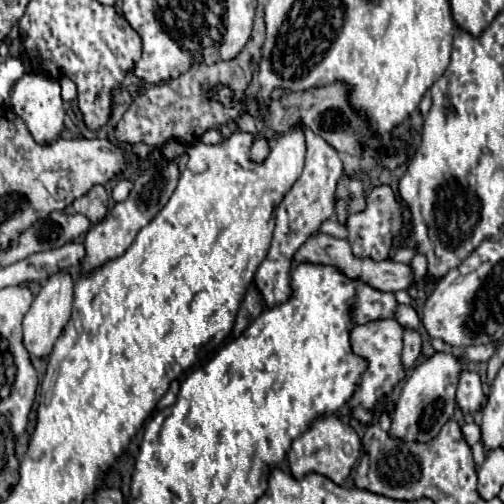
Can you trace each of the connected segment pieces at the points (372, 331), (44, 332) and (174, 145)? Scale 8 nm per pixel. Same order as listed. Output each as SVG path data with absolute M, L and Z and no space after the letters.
M371 320L369 324L353 324L349 330L349 342L353 352L367 362L367 368L357 384L357 390L353 392L351 400L347 402L349 416L357 420L363 426L369 426L375 418L375 408L385 398L395 390L395 386L407 376L407 368L401 364L401 352L403 352L403 326L395 320Z
M63 272L51 276L47 284L41 288L41 292L37 294L37 298L33 300L23 320L23 344L33 358L47 358L51 354L57 336L65 332L65 324L69 322L71 304L73 304L73 278Z
M170 140L161 152L168 161L178 160L185 153L185 147L176 140Z

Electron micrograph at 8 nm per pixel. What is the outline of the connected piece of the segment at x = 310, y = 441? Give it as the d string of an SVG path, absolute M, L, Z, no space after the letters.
M327 416L317 420L305 434L301 434L297 440L293 440L293 446L287 454L289 458L289 470L293 478L303 478L309 472L317 472L321 476L327 476L335 484L343 486L351 474L351 468L355 466L357 458L361 456L361 440L355 434L355 430L347 424L343 424L335 416Z

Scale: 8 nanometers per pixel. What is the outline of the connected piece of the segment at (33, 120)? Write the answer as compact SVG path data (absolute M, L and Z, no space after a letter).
M33 72L25 74L13 86L11 106L13 106L15 114L25 120L29 132L33 134L33 138L39 144L53 144L61 138L61 132L65 128L65 124L63 124L65 108L63 108L63 100L61 100L61 86L57 80L51 80L51 78L45 78L41 74L33 74Z

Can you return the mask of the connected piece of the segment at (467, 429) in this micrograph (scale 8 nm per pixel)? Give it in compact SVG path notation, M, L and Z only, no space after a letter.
M475 422L465 424L465 426L463 426L463 438L465 438L465 442L467 442L469 446L477 444L477 442L481 440L481 428L479 428Z

